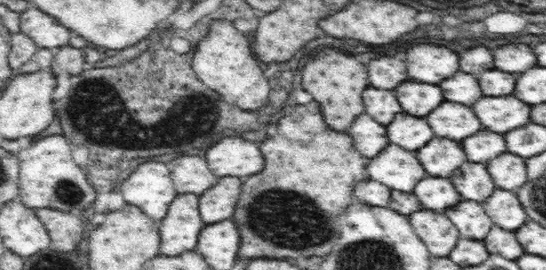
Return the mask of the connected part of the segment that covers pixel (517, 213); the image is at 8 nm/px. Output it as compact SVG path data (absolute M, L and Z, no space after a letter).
M496 188L481 204L494 224L505 231L518 231L529 221L528 214L513 191Z

